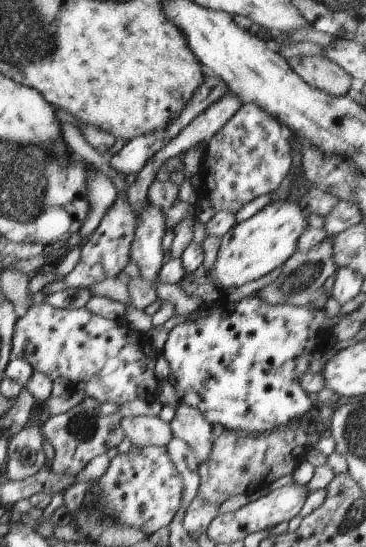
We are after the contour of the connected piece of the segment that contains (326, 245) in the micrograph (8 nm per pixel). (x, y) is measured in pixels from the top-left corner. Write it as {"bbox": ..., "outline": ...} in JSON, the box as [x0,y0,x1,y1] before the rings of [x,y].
{"bbox":[258,234,335,308],"outline":[[[326,234],[314,248],[308,252],[294,252],[284,264],[280,265],[280,274],[263,288],[258,290],[260,300],[266,304],[292,304],[292,306],[314,304],[316,308],[325,308],[328,294],[324,292],[322,284],[324,280],[335,272],[334,260],[332,260],[332,238],[334,235]]]}

